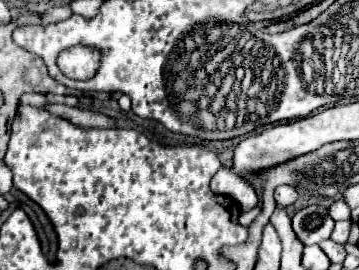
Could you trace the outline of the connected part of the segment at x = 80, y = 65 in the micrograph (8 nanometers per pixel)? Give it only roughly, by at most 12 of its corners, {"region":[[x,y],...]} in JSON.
{"region":[[72,46],[58,68],[72,80],[90,80],[102,64],[92,46]]}

